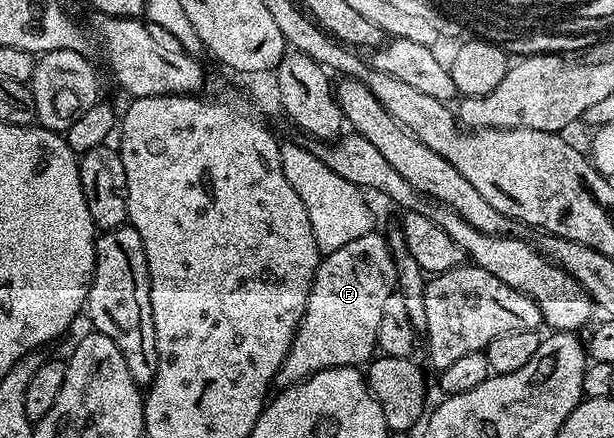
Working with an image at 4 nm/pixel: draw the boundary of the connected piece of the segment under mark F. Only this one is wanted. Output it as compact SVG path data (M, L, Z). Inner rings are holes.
M372 230L361 238L353 238L353 242L341 246L341 250L328 252L320 259L315 277L311 280L309 302L305 306L303 317L289 346L289 354L277 377L280 385L290 386L299 383L300 380L308 380L321 370L363 366L376 355L379 342L377 329L381 326L381 313L385 302L397 288L392 249L391 244L387 245L385 237L378 236L378 231Z

